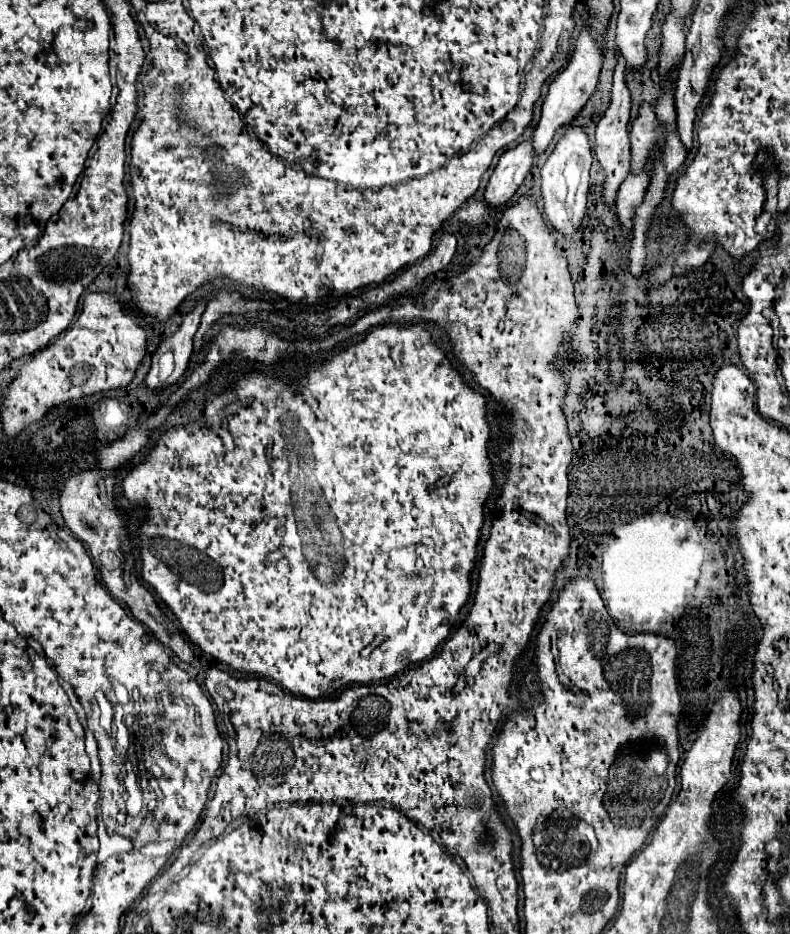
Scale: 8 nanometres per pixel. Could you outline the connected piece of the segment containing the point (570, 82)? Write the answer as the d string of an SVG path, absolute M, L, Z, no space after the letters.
M587 14L583 16L583 20L585 20L585 28L581 30L581 34L577 38L577 46L575 46L575 52L573 52L571 60L561 70L561 74L557 74L553 78L553 82L549 84L549 92L547 92L547 96L543 100L543 114L541 114L541 120L539 120L539 124L537 124L535 132L533 132L533 154L535 154L535 158L545 154L545 150L551 144L557 130L567 126L581 112L581 108L585 106L589 96L595 92L599 70L601 70L601 64L603 64L605 46L597 44L597 40L593 40L591 30L587 26Z

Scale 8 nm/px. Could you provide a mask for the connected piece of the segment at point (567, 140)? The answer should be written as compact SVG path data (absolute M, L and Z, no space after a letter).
M567 126L563 134L541 168L541 198L543 198L543 216L549 226L565 238L571 238L587 212L587 190L589 190L589 168L591 168L591 150L589 140L583 128Z

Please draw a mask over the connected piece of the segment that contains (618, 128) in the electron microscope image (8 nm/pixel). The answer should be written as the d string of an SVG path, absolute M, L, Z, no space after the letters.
M619 58L619 64L615 68L615 76L613 76L613 98L611 98L611 104L605 112L605 116L599 120L597 124L597 132L595 132L595 154L597 154L597 160L601 164L601 170L605 172L605 184L603 184L603 200L605 204L611 208L615 204L615 194L617 194L617 188L623 180L623 176L627 176L629 172L629 164L631 164L631 146L629 146L629 130L627 130L627 124L629 124L629 110L631 110L631 96L629 96L629 90L627 90L627 84L625 84L625 60Z

